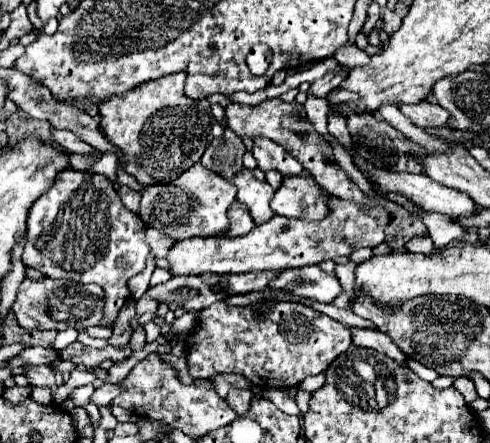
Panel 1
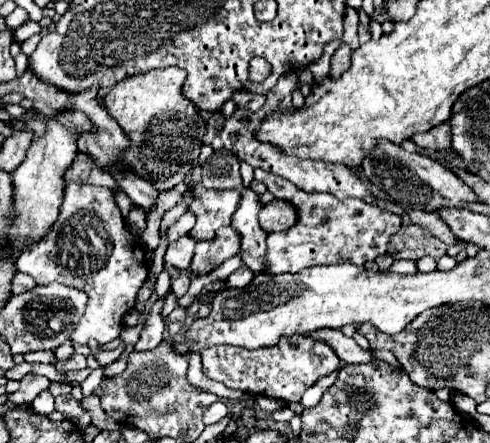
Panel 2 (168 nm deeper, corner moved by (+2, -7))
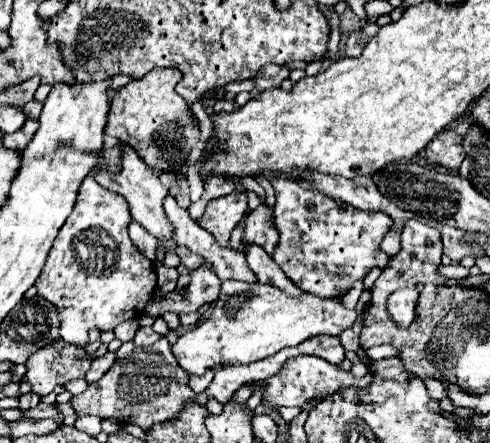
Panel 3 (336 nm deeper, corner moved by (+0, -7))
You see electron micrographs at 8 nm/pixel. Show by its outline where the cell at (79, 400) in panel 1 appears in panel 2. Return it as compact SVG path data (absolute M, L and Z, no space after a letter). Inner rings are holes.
M102 368L94 370L94 372L80 384L80 386L82 386L82 394L84 394L84 396L90 396L90 394L102 384L102 376L104 376L104 374L102 374Z

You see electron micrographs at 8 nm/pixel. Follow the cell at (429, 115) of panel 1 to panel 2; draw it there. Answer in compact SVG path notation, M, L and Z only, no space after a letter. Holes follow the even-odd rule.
M450 122L438 124L436 128L430 128L428 132L416 132L412 140L422 148L432 150L446 150L450 148Z

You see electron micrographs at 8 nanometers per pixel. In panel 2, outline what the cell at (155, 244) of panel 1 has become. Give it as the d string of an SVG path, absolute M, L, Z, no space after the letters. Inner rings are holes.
M190 236L178 238L176 242L172 242L168 246L164 262L172 264L176 268L188 268L192 262L192 256L194 256L194 246L196 246L196 240L192 240Z

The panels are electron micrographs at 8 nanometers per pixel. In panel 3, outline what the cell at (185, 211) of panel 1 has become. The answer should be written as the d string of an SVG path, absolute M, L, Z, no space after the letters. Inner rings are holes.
M234 192L228 196L216 198L206 206L206 212L200 218L200 226L208 230L220 246L228 246L230 234L236 228L236 224L242 220L246 210L248 206L246 206L244 192Z

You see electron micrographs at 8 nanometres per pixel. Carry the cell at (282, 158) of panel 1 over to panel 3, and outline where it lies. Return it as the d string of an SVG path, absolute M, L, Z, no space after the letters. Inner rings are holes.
M294 180L270 182L276 190L274 220L280 232L280 244L274 252L274 262L302 292L320 298L340 298L372 268L388 266L390 256L380 250L380 242L390 230L390 216L356 210L342 200L330 198L316 188Z

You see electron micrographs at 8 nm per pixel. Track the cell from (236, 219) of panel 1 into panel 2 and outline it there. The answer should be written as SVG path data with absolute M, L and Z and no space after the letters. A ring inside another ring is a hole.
M220 228L220 232L216 232L216 238L212 240L204 240L196 244L196 254L192 258L192 274L206 274L214 268L218 268L224 260L236 256L240 252L240 234L232 228ZM208 260L212 260L212 264L208 264Z

